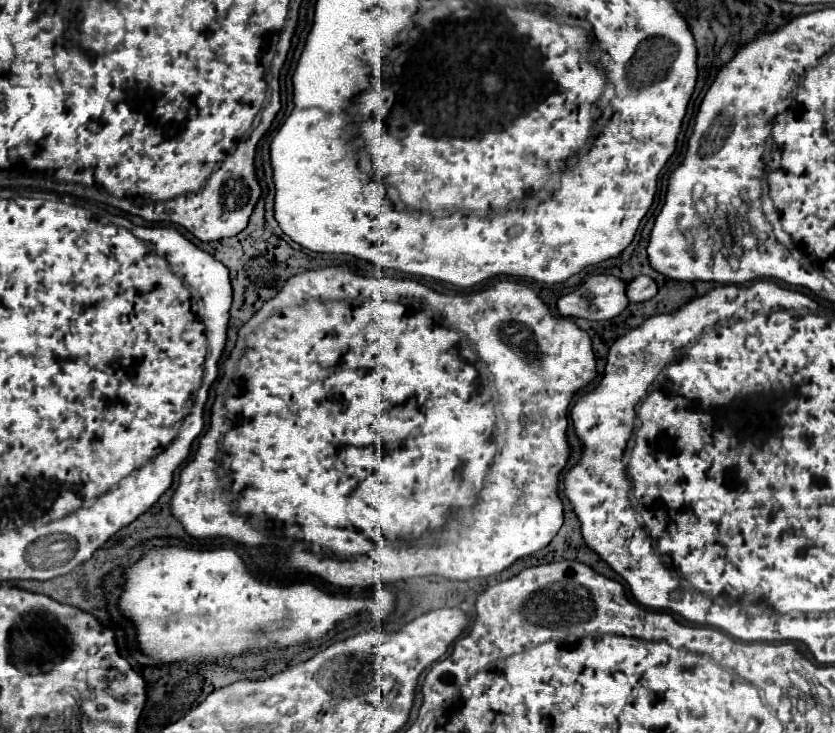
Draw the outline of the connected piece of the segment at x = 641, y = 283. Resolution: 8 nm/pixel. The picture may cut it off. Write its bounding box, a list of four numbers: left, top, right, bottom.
[628,275,658,303]

